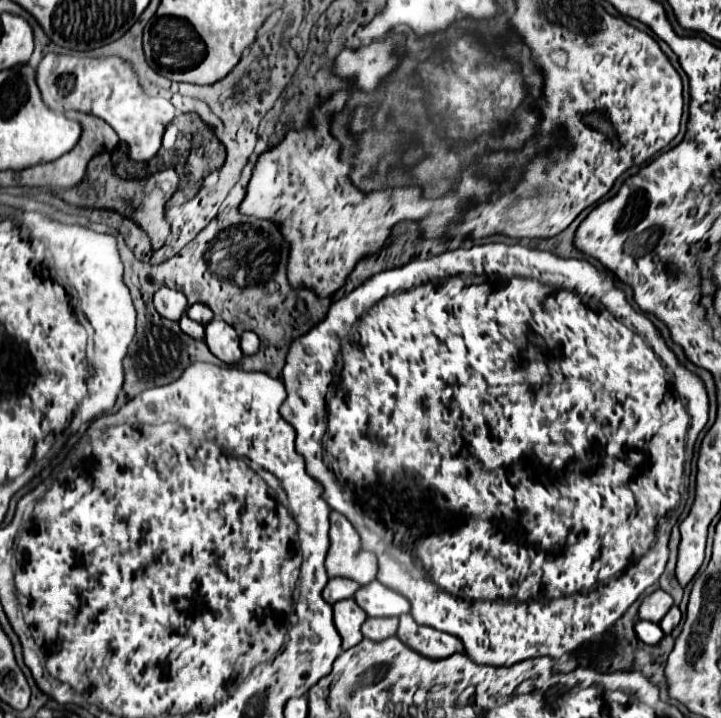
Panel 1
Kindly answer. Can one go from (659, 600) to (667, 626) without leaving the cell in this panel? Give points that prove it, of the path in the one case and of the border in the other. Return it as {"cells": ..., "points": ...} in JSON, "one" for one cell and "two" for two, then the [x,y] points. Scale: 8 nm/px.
{"cells":"two","points":[[660,624],[660,621],[664,618],[664,615],[666,615],[666,613],[668,613],[668,611],[673,606]]}

